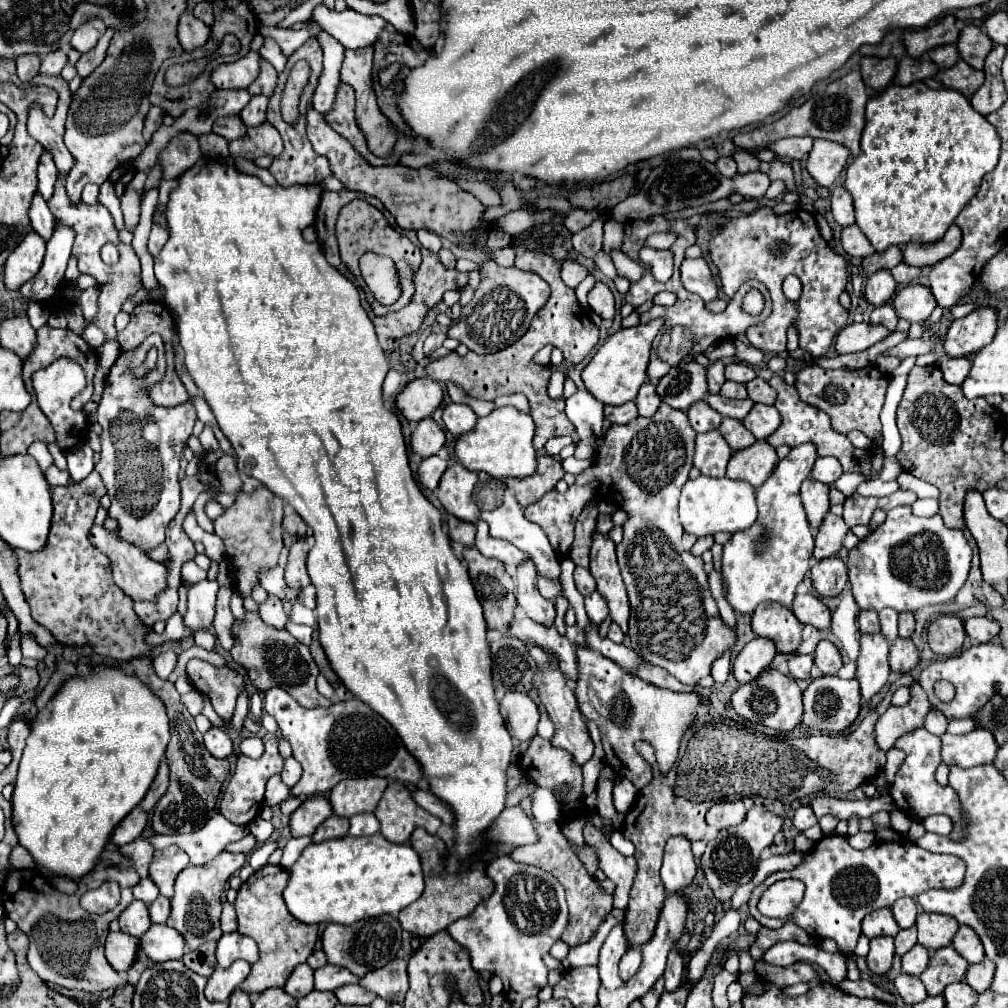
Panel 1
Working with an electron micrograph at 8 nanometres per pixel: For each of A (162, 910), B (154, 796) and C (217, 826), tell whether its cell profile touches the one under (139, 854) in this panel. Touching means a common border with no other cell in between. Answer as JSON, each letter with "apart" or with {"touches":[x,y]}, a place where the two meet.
{"A":"apart","B":"apart","C":{"touches":[150,843]}}

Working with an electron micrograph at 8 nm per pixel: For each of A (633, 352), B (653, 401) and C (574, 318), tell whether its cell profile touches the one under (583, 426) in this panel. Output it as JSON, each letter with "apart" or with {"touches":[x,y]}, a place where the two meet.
{"A":{"touches":[595,397]},"B":"apart","C":{"touches":[568,417]}}

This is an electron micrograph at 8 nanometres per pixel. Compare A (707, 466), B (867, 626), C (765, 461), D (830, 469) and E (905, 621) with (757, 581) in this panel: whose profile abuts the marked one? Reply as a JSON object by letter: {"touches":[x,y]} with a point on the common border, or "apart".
{"A":"apart","B":"apart","C":{"touches":[769,475]},"D":{"touches":[812,466]},"E":"apart"}

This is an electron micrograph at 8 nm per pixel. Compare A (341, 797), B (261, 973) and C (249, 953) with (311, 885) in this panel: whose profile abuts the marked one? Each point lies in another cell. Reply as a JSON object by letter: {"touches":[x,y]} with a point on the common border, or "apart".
{"A":"apart","B":{"touches":[288,908]},"C":"apart"}

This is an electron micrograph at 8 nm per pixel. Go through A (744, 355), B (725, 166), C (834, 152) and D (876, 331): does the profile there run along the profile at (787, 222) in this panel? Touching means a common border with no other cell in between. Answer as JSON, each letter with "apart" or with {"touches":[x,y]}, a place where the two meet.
{"A":{"touches":[758,349]},"B":"apart","C":"apart","D":{"touches":[839,331]}}

